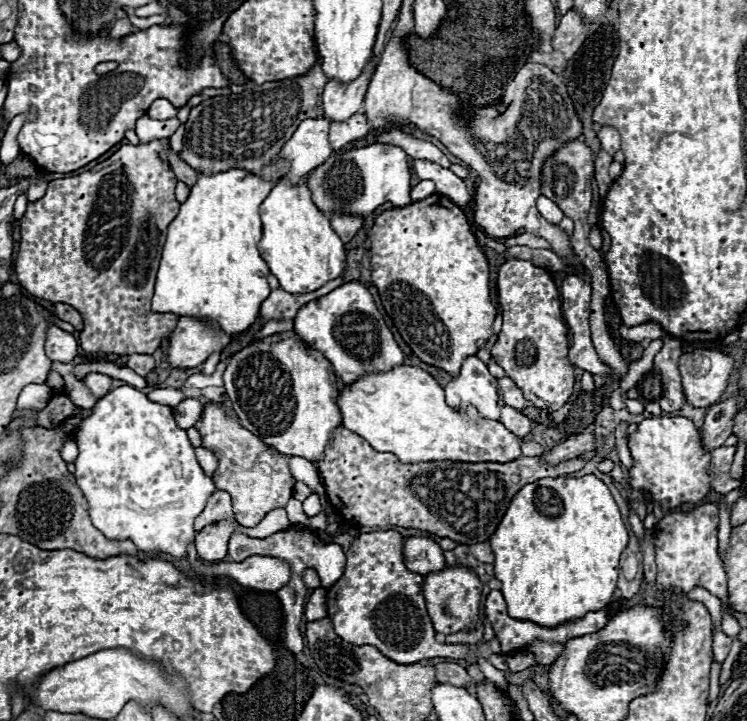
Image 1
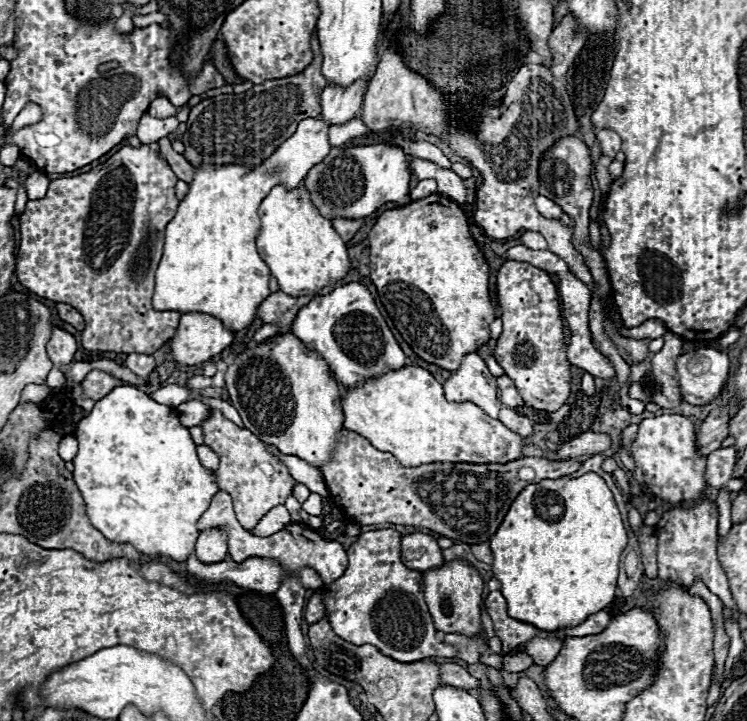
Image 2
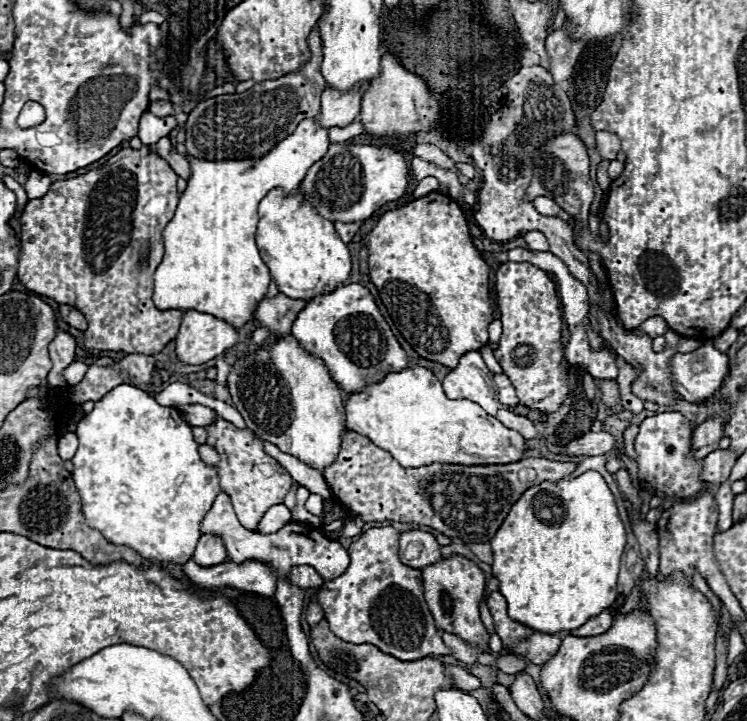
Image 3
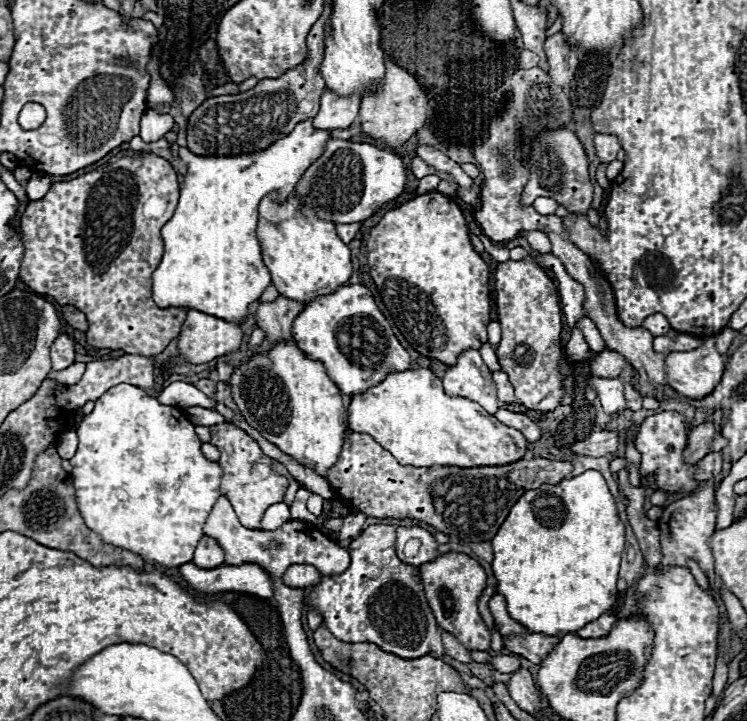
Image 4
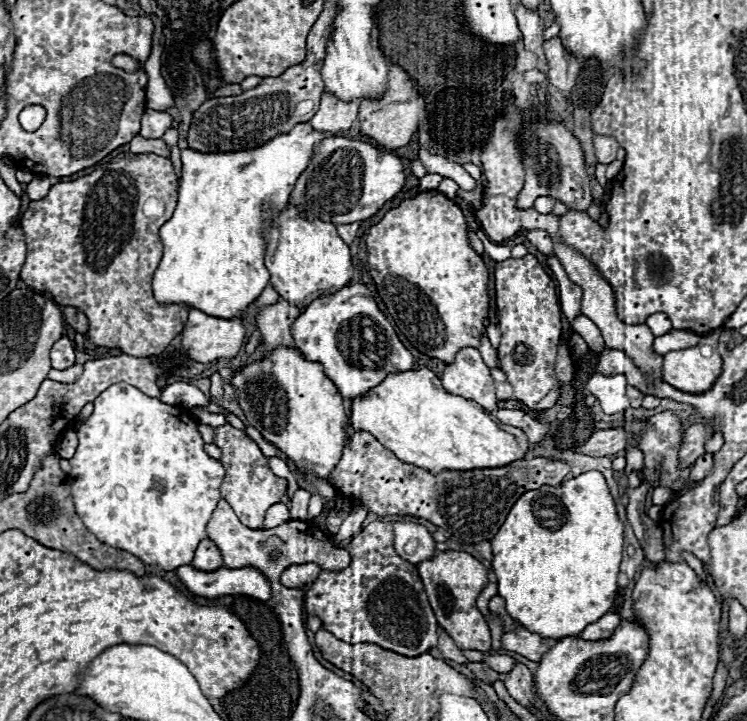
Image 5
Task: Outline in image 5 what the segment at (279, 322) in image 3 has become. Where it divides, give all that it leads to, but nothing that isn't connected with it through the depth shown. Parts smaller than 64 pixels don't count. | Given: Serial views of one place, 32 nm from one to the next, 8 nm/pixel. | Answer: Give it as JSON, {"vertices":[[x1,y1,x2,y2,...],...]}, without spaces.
{"vertices":[[280,298,276,304,264,306,258,312,256,322,264,338,264,346,266,346,264,354,270,354,278,346,294,346,290,326,298,316,300,316,300,308,292,302,286,302,284,298]]}

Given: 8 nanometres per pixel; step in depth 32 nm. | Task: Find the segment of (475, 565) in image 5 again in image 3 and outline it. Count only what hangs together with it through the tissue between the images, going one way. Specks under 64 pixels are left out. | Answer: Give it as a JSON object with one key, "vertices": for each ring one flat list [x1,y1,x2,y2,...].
{"vertices":[[452,556,452,558,440,560,434,566,424,568,422,580,424,580,426,604,434,616,436,626,444,632,450,632,450,634,464,638,470,644,480,644,482,648,486,648,490,636,482,626,480,610,478,610,478,604,482,600,484,586,486,586,482,570,464,556]]}

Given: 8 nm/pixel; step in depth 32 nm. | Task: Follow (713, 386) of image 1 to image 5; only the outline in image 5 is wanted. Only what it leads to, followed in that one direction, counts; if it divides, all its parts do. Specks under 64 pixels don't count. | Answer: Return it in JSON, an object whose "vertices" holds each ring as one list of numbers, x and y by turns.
{"vertices":[[722,328,704,336,698,346,674,350,664,356,664,382,686,392,702,394,714,386,722,372,722,356,718,354,718,336]]}

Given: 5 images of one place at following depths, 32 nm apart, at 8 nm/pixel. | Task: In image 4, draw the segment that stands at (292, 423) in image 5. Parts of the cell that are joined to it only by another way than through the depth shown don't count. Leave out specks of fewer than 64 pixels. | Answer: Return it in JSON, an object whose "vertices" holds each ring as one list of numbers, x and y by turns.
{"vertices":[[292,338,240,362,228,384,248,426,258,430,268,442,276,444,300,464,316,470,320,476,336,464,348,430,342,394,326,374,322,362,310,360]]}

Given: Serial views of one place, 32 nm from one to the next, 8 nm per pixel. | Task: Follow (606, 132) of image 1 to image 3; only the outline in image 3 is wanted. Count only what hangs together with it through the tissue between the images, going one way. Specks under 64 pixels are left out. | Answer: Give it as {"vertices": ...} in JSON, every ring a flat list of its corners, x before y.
{"vertices":[[596,132,596,144,600,150,600,156,606,160,614,160,620,152,620,138,614,132]]}

